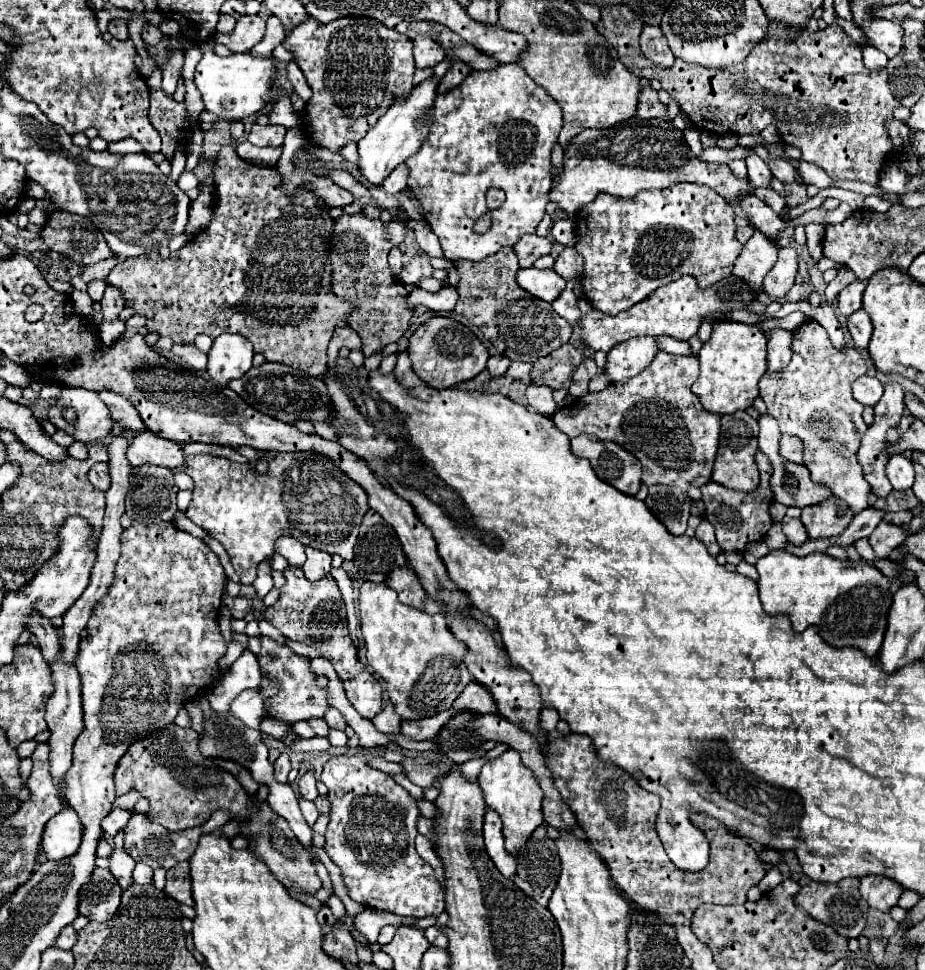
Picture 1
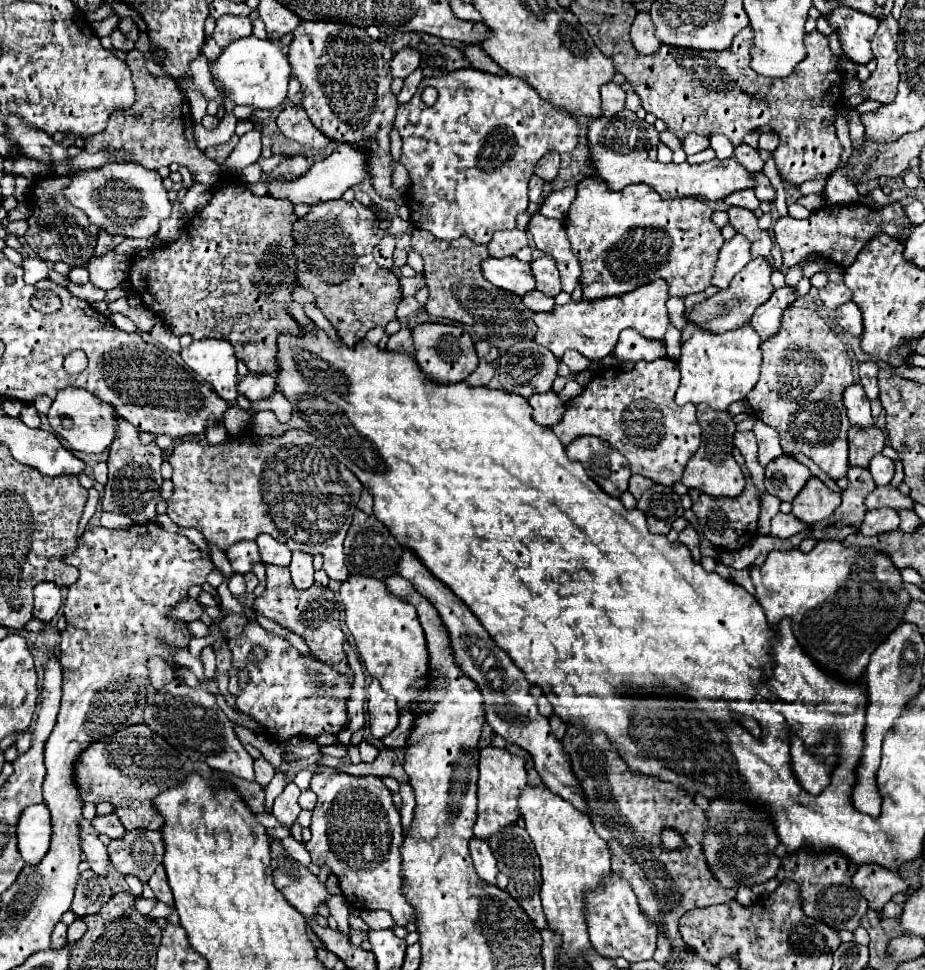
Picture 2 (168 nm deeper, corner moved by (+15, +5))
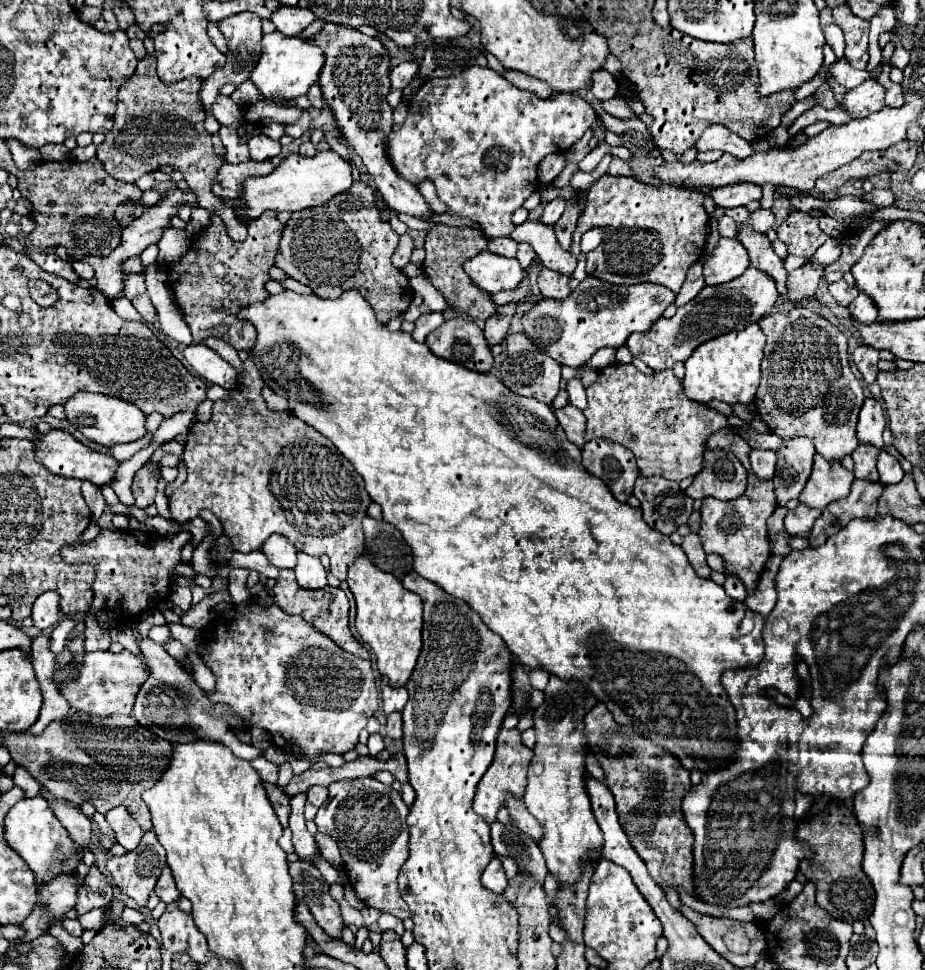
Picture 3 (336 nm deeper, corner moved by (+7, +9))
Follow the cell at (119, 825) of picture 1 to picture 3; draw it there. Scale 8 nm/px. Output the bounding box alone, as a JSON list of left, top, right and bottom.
[105,806,145,850]

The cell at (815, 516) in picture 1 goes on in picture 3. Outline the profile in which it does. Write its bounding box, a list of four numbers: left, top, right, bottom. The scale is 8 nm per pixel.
[799,454,853,510]

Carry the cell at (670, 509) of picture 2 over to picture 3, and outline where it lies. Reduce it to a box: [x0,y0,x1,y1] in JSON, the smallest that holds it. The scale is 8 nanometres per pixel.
[635,478,693,536]

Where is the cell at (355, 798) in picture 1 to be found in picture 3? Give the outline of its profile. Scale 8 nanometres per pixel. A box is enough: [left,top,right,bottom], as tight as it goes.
[315,778,411,920]

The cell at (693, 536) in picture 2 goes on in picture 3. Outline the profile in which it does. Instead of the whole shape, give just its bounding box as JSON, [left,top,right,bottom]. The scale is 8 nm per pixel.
[681,534,711,578]

